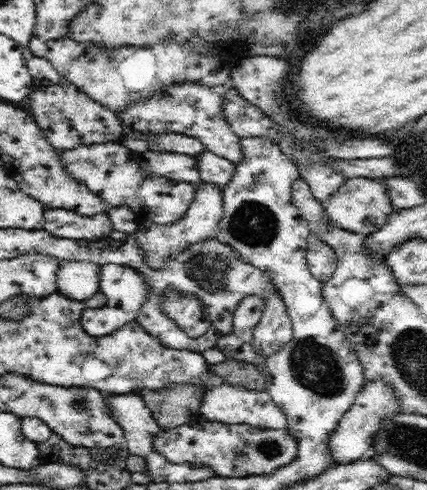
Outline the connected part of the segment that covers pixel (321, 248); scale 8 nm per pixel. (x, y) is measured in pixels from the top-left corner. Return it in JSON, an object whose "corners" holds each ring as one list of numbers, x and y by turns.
{"corners":[[313,234,308,236,306,261,312,275,322,283,329,280,337,266,334,250]]}

